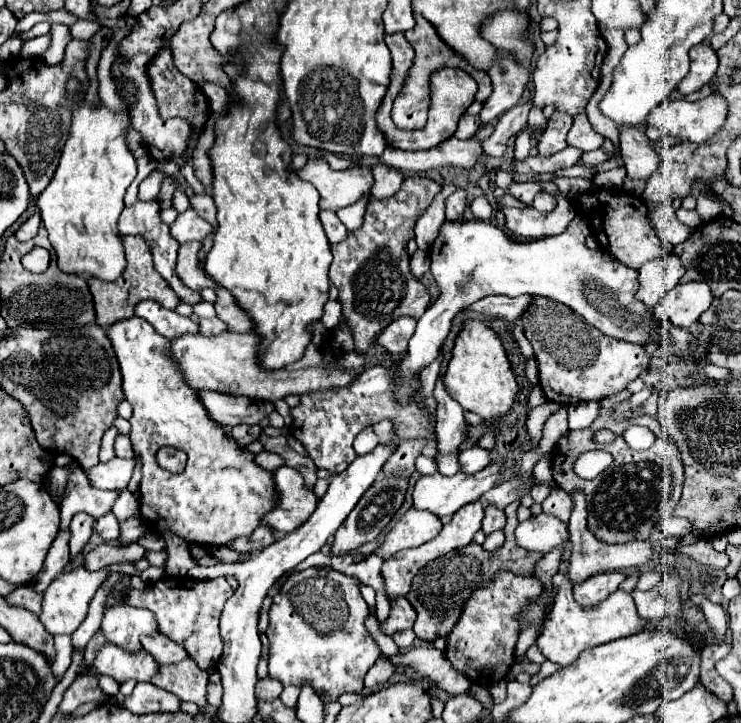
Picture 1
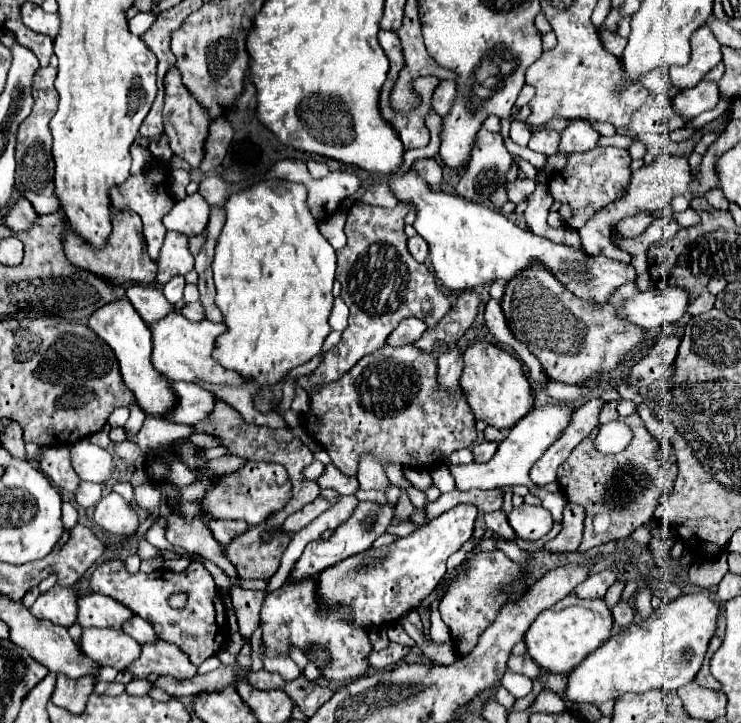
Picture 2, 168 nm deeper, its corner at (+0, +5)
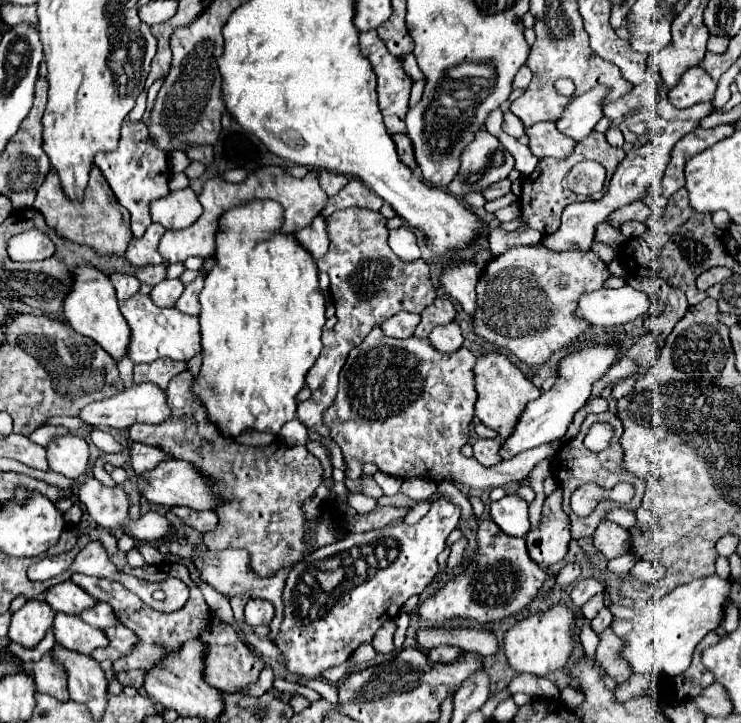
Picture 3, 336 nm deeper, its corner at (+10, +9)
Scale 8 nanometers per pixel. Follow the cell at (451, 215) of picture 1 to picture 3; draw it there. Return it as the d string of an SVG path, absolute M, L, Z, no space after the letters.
M478 130L476 138L464 148L460 156L460 170L456 178L448 184L448 192L454 196L466 196L470 192L482 192L494 182L504 180L514 168L514 158L502 150L502 164L494 162L496 152L502 150L498 138L494 138L488 130Z

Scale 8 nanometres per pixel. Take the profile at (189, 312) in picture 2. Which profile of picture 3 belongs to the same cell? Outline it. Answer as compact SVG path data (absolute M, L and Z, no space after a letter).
M176 278L176 280L162 280L160 284L156 284L152 288L150 298L158 304L158 306L176 306L176 300L182 296L184 292L184 284Z

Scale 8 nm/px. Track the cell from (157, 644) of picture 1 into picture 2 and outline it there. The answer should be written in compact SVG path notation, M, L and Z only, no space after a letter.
M132 616L130 620L126 620L122 624L122 632L126 632L128 636L132 636L136 642L154 642L156 634L154 630L150 630L150 624L138 616Z

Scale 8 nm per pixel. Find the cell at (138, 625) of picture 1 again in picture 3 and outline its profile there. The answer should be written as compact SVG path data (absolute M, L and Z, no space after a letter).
M70 580L48 588L44 600L52 606L52 610L62 614L74 614L74 616L96 606L96 600L88 598L88 594L84 594L84 590L80 590L80 586L76 586Z

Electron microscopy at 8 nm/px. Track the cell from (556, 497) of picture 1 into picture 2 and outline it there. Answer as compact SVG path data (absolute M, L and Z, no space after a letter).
M568 502L564 506L562 530L554 540L548 540L542 552L576 552L582 542L582 528L584 528L584 510L578 504Z

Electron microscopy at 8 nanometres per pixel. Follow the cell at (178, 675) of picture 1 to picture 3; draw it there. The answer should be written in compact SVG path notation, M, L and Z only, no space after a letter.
M124 624L112 626L104 632L110 638L110 644L108 644L108 648L98 648L92 652L92 658L98 662L102 662L102 660L116 662L118 658L128 656L132 652L132 646L136 646L136 634L132 634L132 630L128 630L128 628L124 628Z

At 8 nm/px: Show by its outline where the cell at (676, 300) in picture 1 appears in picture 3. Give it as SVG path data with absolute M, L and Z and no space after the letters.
M632 286L622 288L600 288L586 294L578 302L576 314L588 320L592 326L620 326L644 316L650 310L650 296L634 290Z

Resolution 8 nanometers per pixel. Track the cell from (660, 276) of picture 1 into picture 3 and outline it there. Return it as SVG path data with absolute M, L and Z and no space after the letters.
M542 242L534 246L514 246L508 252L492 258L492 262L482 272L476 292L478 292L478 310L474 314L474 328L484 340L492 342L498 348L506 348L516 354L522 362L530 366L546 364L556 352L568 350L576 338L590 330L584 318L576 318L576 302L592 292L604 288L608 280L606 264L592 250L548 250Z

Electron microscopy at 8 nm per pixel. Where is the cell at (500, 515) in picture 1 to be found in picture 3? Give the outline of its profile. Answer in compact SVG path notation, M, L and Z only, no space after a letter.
M478 520L478 556L474 566L454 576L432 598L422 602L418 614L434 624L452 618L476 618L478 622L502 620L532 602L544 578L546 572L530 560L524 538L504 534L492 520Z

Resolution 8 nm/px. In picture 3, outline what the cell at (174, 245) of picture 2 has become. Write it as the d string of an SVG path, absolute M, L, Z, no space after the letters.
M150 224L142 238L132 238L132 242L126 250L126 260L132 266L140 266L140 268L148 266L148 264L166 264L158 252L158 244L160 244L160 238L164 236L164 232L166 232L164 226Z

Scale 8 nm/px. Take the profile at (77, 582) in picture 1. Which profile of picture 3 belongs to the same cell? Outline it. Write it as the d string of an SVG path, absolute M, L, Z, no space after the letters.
M28 600L18 612L12 614L12 624L8 636L22 646L36 646L46 630L52 626L56 612L44 600Z

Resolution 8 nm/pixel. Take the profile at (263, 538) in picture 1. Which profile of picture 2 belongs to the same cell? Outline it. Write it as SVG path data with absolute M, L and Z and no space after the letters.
M210 520L208 528L220 544L226 544L232 542L232 538L236 538L238 534L242 534L242 530L246 530L248 524L242 520Z

